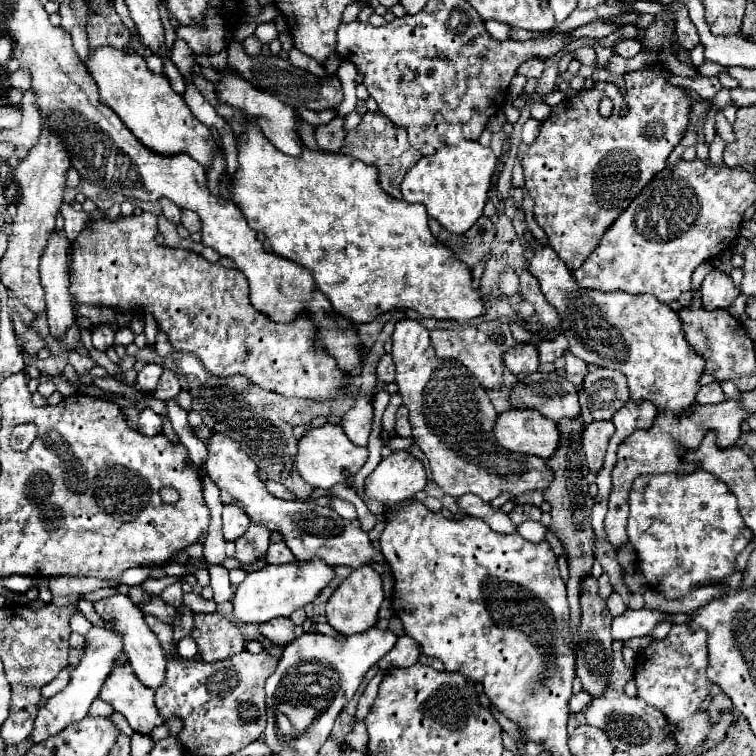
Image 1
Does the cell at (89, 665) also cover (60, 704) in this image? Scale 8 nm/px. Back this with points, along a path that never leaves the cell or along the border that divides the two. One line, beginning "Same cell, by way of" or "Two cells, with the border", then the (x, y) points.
Same cell, by way of (83, 687)

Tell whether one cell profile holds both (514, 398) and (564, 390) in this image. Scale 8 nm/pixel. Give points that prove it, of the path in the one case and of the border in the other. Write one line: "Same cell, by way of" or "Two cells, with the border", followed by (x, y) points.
Same cell, by way of (539, 389)

